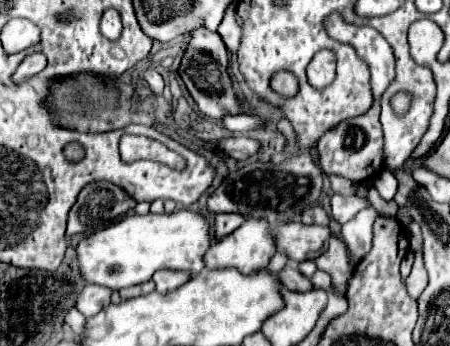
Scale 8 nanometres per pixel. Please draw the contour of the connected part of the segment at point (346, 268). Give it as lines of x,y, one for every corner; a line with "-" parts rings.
332,236
328,252
324,252
318,258
314,258
314,264
320,270
330,272
330,276
334,276
334,288
338,288
338,292
344,294
346,280
350,280
352,268
350,268
348,258
346,258
346,246
336,236

